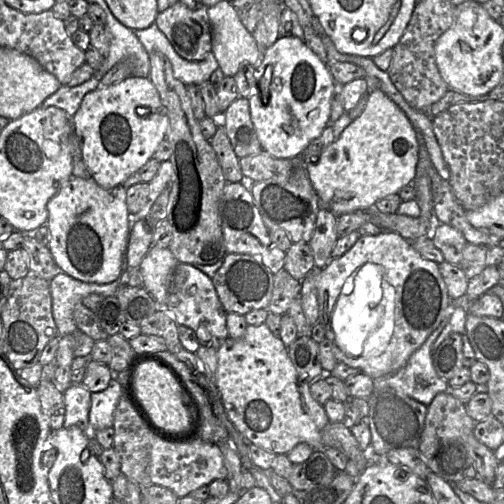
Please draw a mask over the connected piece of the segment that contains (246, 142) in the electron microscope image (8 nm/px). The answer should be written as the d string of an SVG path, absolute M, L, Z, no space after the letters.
M239 97L222 113L224 131L239 159L263 151L251 120L248 98Z

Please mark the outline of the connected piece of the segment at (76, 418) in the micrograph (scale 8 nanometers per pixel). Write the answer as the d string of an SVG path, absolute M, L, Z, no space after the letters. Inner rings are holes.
M72 383L63 394L65 402L64 427L80 427L86 432L90 441L95 434L95 431L90 429L89 424L91 392L81 383Z

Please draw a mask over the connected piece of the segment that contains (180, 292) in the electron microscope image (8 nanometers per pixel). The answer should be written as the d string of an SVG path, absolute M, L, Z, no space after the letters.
M179 263L176 266L169 286L166 309L178 325L187 326L196 333L201 346L218 349L229 338L226 327L227 312L218 298L212 279L191 264Z

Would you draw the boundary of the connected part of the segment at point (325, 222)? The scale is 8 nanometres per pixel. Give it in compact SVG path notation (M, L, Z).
M321 208L317 214L315 229L308 242L316 269L324 269L332 259L331 252L339 238L336 233L337 218L327 209Z

